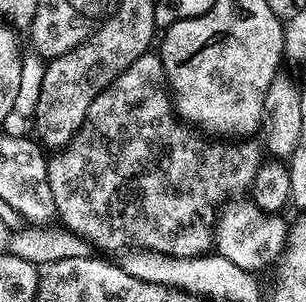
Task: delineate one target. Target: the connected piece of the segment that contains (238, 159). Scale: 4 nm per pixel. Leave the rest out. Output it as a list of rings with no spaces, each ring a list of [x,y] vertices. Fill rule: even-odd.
[[[150,52],[139,56],[131,68],[127,68],[118,76],[113,83],[95,100],[91,100],[91,108],[87,108],[83,124],[75,132],[75,136],[65,146],[56,151],[48,159],[49,180],[51,193],[54,196],[56,217],[60,225],[68,230],[74,230],[81,238],[86,238],[94,247],[105,250],[117,250],[123,246],[138,246],[141,252],[152,252],[154,254],[170,254],[176,258],[195,258],[202,254],[210,253],[215,242],[215,207],[233,194],[236,190],[248,191],[255,180],[255,172],[259,172],[263,161],[263,146],[257,140],[206,140],[196,129],[190,128],[184,121],[178,119],[171,97],[171,91],[165,81],[165,69],[160,57]]]

